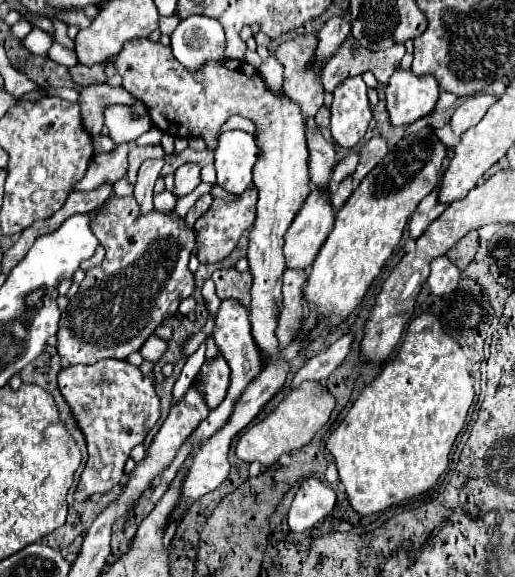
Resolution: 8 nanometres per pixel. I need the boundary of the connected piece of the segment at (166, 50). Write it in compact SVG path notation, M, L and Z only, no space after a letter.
M131 39L125 43L123 51L113 59L113 63L117 65L119 75L123 77L123 87L127 91L131 91L131 95L139 101L145 103L149 117L153 121L153 125L157 129L161 129L163 133L169 133L173 137L199 137L205 141L207 149L215 149L217 147L217 139L221 135L221 127L223 123L231 117L231 115L243 115L245 119L255 123L255 135L257 137L265 137L265 147L259 147L259 163L255 163L253 169L253 185L259 191L259 201L257 201L257 217L255 223L251 227L249 233L249 247L247 247L247 261L249 261L249 273L253 275L253 285L251 285L251 305L249 305L249 317L251 317L251 335L255 337L255 343L259 343L259 349L263 349L263 361L267 361L267 365L263 367L263 373L259 373L259 377L255 377L255 381L251 381L251 385L247 385L247 389L243 391L243 397L239 397L239 401L235 403L235 413L231 413L231 421L227 421L227 425L223 425L223 429L219 429L219 433L215 433L215 437L209 437L193 455L191 455L191 463L187 463L187 475L183 479L181 485L181 497L177 501L177 507L171 513L171 521L179 521L185 513L185 509L195 503L199 497L203 497L205 493L213 491L215 487L219 487L225 477L229 475L229 461L227 461L227 451L229 445L233 441L233 437L245 429L257 415L259 411L283 389L289 365L287 361L279 355L279 345L277 345L277 337L275 337L275 329L277 329L277 319L279 319L279 309L277 309L277 301L281 299L281 277L285 271L285 257L283 257L283 235L287 233L291 221L295 219L295 215L299 213L303 201L307 199L307 195L311 193L309 187L309 171L307 171L307 145L305 145L305 117L301 113L301 109L283 93L283 89L273 91L265 79L261 79L259 71L249 65L247 61L233 61L233 59L223 59L223 61L207 61L207 65L203 65L203 69L199 69L199 73L191 73L191 69L187 69L185 65L181 65L179 61L175 61L171 47L163 45L163 43L153 43L149 39Z

